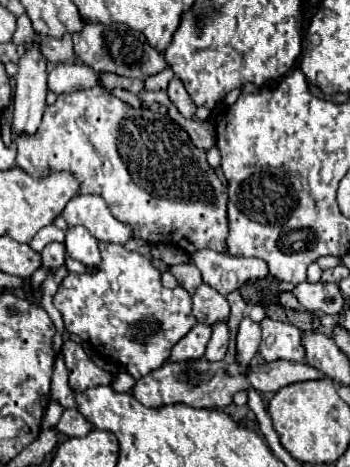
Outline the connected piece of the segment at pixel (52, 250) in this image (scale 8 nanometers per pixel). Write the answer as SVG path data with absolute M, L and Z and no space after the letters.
M58 242L49 243L49 245L41 251L41 257L43 257L43 265L45 265L45 267L55 269L55 267L59 267L59 265L65 263L65 245Z

